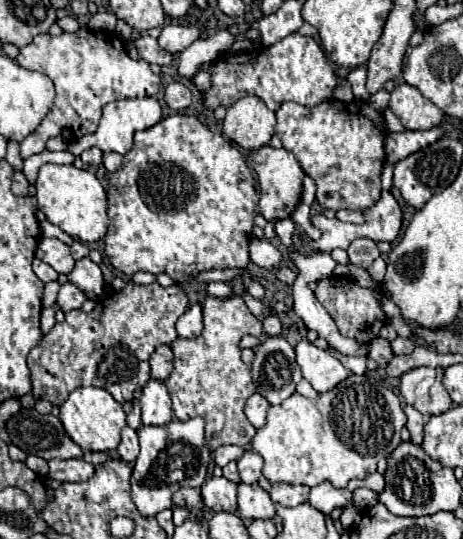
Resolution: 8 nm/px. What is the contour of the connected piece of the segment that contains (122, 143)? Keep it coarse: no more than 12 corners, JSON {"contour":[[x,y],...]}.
{"contour":[[154,98],[104,106],[98,130],[68,145],[76,158],[92,146],[126,154],[136,130],[162,120]]}

